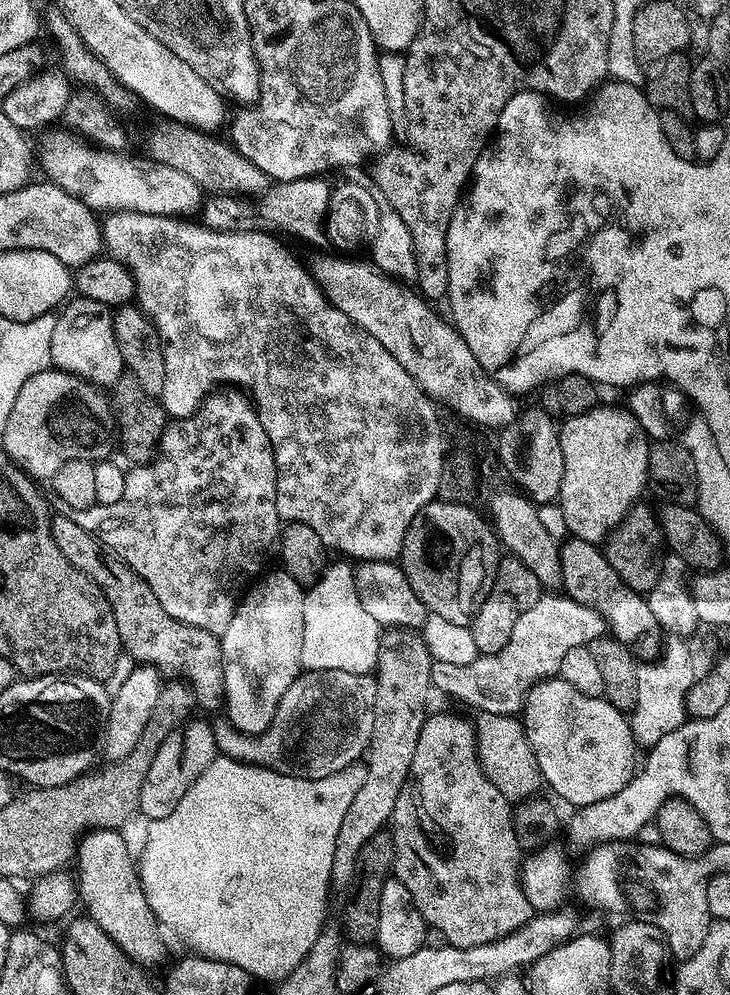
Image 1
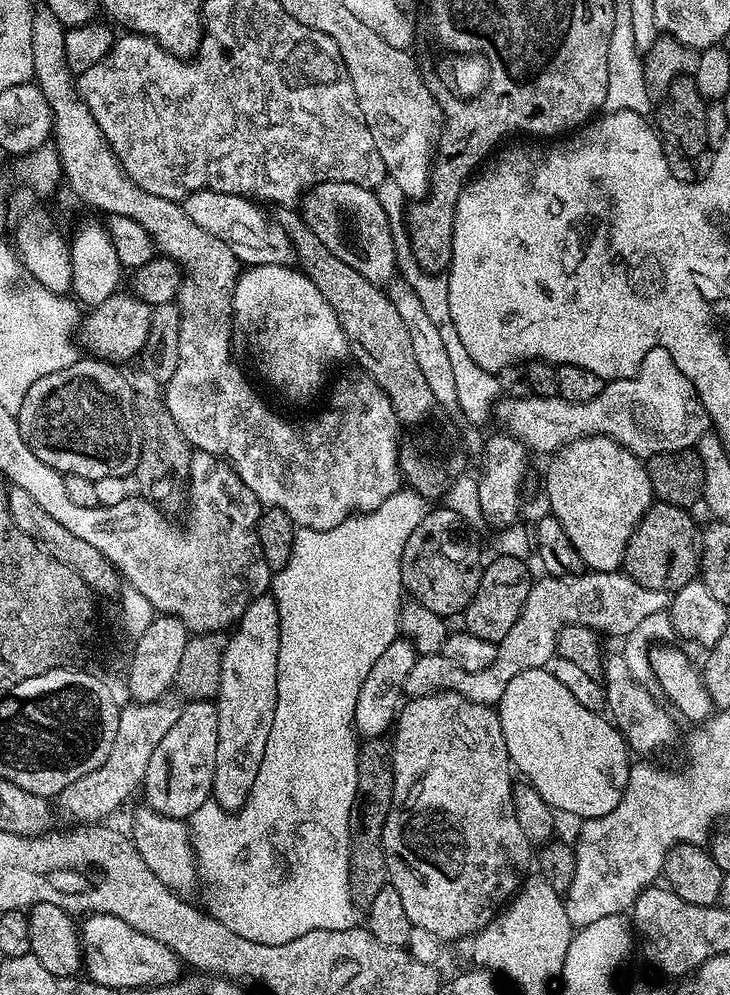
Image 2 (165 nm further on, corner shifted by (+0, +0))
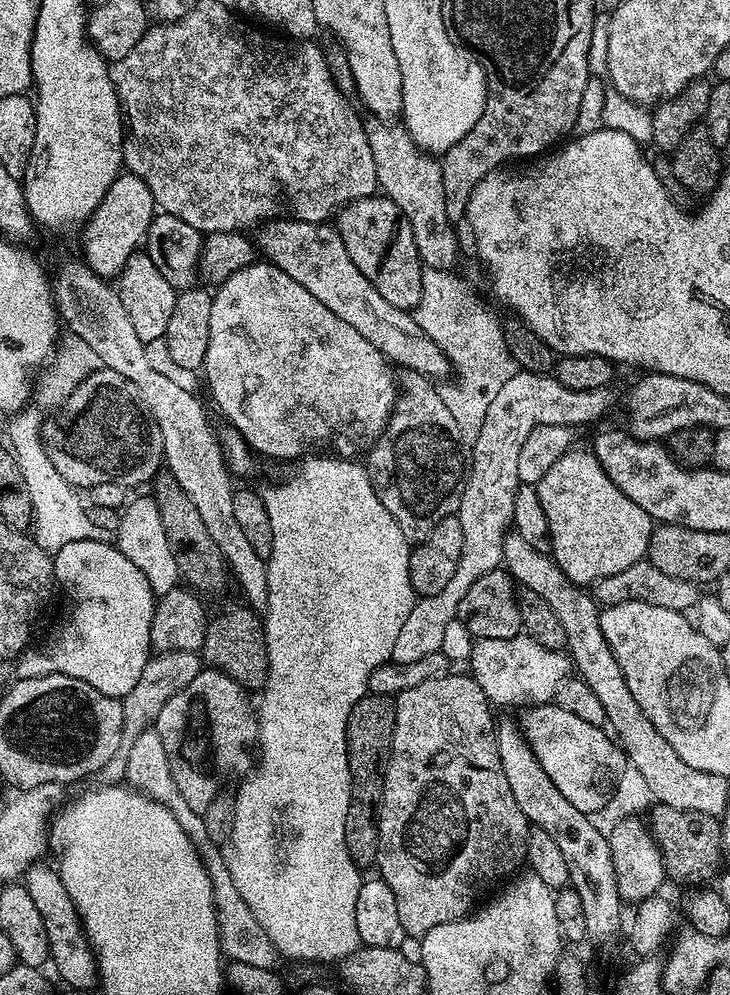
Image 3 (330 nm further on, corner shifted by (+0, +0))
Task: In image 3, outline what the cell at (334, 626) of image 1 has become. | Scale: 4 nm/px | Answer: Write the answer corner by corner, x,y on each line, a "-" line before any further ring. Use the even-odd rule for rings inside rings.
316,454
308,459
299,465
301,468
293,476
286,477
281,484
270,485
262,492
272,531
272,549
270,558
266,562
268,565
268,610
262,616
264,641
268,651
268,683
264,685
262,695
265,698
310,698
312,702
318,702
318,704
355,706
368,692
368,678
372,671
391,661
391,651
394,650
398,630
402,630
402,622
406,622
406,617
410,615
414,603
414,593
408,573
410,541
402,534
398,522
394,522
390,510
386,510
386,506
382,506
382,502
374,494
374,486
368,477
368,469
363,463
352,458
335,458
330,454

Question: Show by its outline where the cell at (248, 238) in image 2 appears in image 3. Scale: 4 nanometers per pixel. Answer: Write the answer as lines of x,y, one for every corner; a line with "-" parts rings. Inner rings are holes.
269,220
259,229
258,248
263,259
282,269
298,286
306,286
330,314
338,314
342,322
350,322
370,346
374,346
397,369
417,372
429,380
449,375
450,365
446,354
427,337
426,331
415,321
411,311
390,306
378,290
354,266
346,246
331,223
311,224
301,220

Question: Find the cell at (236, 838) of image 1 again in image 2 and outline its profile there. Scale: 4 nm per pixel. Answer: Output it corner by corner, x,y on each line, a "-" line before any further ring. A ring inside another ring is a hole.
276,698
274,710
274,726
270,726
267,755
258,778
254,778
252,795
239,811
229,814
215,802
203,804
190,817
192,847
196,853
199,871
204,872
216,883
216,905
210,909
211,915
221,920
234,934
242,938
250,938
263,944
281,944
290,942
302,934
310,934
310,930
346,930
353,927
357,909
352,907
350,890
348,889
348,835
350,834
350,818
352,803
356,801
356,783
358,782
358,733
353,725
355,704
318,704
310,698

